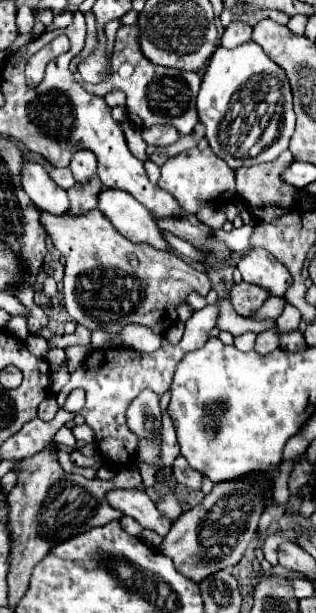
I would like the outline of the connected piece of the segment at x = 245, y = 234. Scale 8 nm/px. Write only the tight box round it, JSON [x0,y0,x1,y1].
[216,225,254,253]

